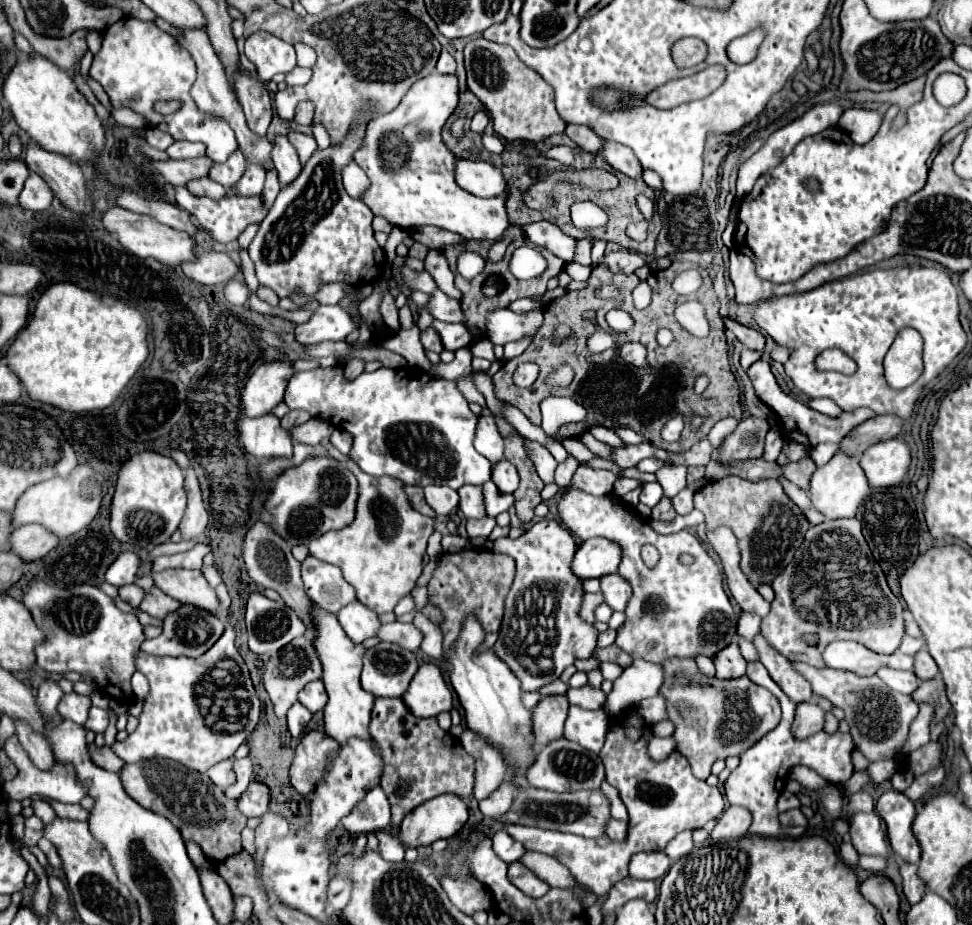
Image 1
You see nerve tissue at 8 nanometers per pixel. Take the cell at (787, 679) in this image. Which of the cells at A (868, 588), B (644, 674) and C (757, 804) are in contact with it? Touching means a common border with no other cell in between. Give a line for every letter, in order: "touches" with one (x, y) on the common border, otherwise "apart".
A: touches (774, 647)
B: apart
C: touches (777, 683)

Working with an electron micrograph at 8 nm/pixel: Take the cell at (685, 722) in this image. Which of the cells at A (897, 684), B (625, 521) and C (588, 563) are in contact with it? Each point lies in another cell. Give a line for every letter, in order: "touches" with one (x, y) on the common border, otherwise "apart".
A: apart
B: touches (677, 656)
C: apart

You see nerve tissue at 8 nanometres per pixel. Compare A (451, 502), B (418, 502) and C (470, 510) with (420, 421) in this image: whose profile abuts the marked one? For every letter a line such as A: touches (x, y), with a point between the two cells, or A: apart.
A: touches (441, 485)
B: touches (414, 484)
C: touches (470, 483)

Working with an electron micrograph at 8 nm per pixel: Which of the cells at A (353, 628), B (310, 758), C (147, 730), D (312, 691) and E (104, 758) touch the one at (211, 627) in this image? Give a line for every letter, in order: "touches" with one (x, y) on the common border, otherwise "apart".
A: apart
B: apart
C: touches (185, 655)
D: apart
E: apart

